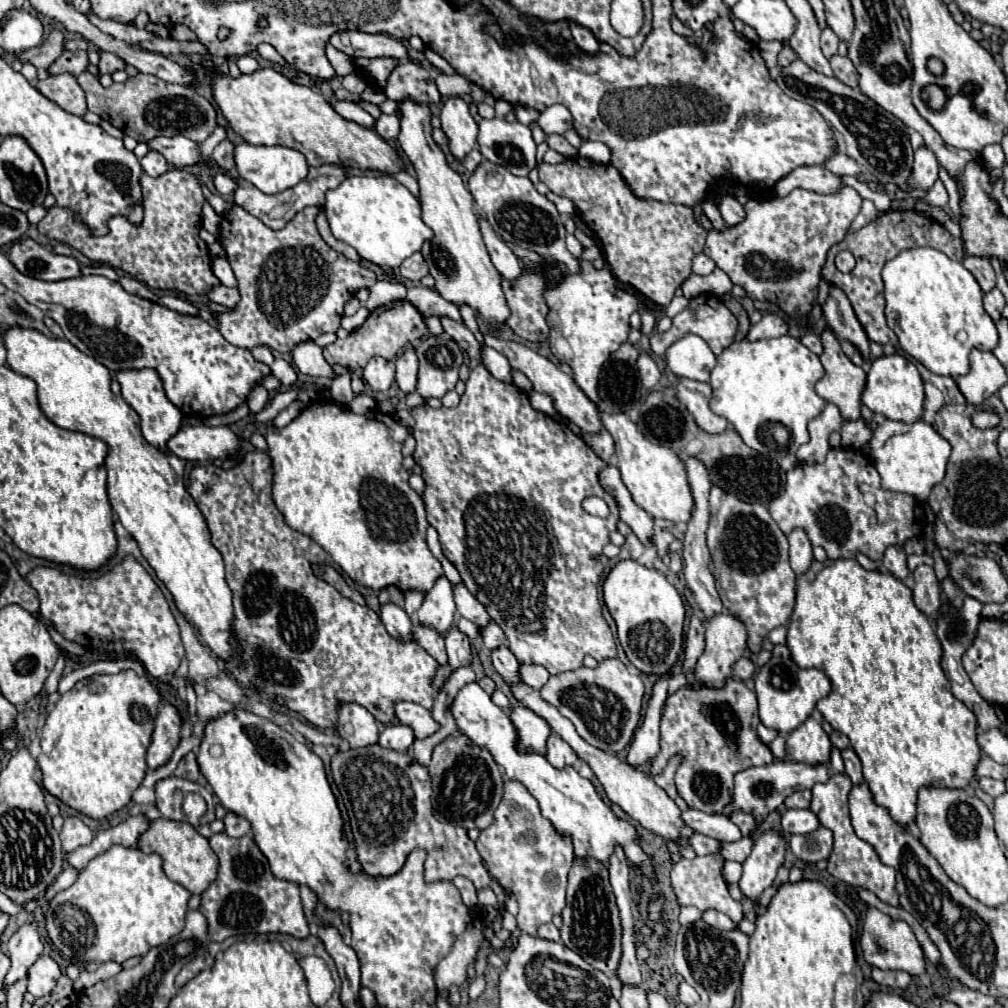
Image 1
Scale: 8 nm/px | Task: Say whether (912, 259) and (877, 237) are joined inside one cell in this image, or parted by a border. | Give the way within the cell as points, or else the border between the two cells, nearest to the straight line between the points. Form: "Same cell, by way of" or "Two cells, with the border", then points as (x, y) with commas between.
Two cells, with the border (884, 288), (882, 279), (884, 265), (905, 250), (931, 247), (939, 250), (939, 252), (944, 252), (952, 259)

